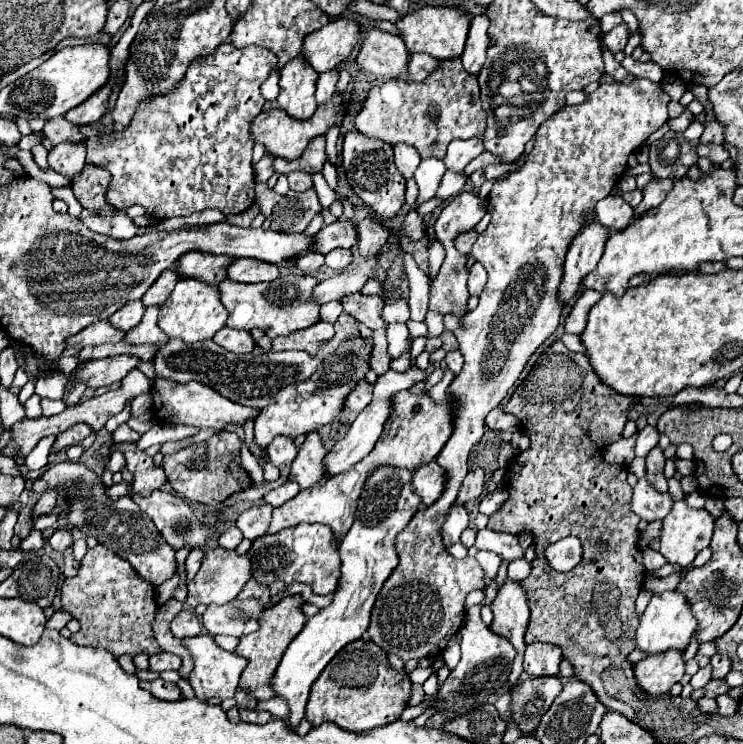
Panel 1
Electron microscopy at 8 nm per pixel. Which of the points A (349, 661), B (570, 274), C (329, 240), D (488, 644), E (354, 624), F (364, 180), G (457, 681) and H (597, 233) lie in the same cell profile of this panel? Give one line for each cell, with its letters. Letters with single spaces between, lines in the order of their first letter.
A
B H
C
D G
E
F

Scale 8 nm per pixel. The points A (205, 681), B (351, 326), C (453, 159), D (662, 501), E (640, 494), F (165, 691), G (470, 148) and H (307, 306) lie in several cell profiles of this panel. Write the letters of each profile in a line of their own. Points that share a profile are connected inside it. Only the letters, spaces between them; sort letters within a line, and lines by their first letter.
A
B
C G
D E
F
H

